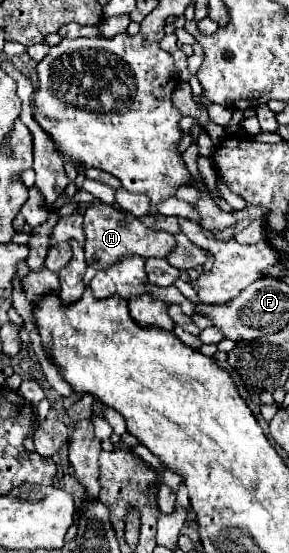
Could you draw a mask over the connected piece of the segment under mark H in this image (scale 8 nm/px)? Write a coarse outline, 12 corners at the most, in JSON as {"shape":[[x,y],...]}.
{"shape":[[95,201],[85,211],[85,261],[167,259],[175,237]]}

